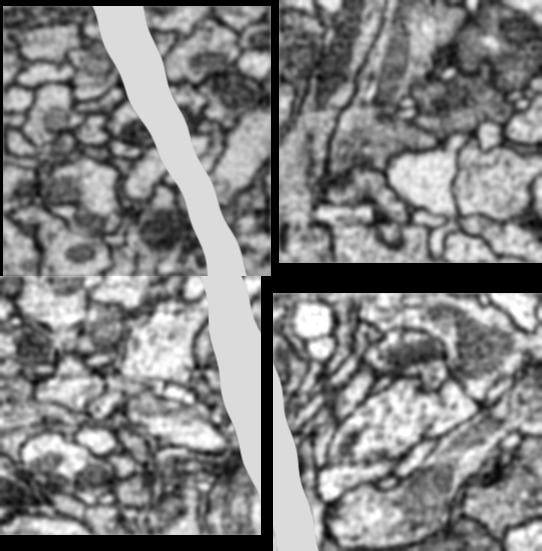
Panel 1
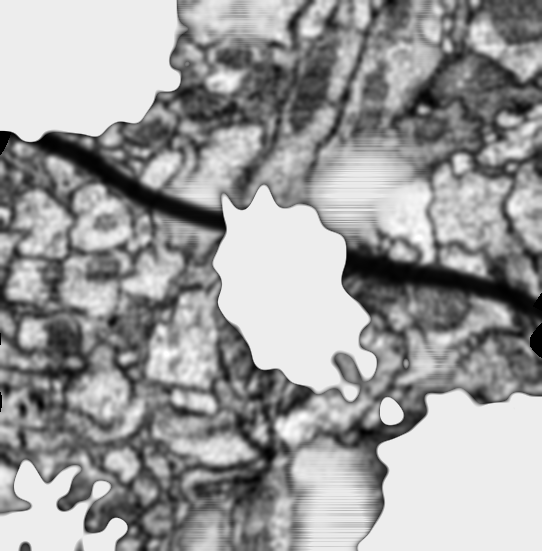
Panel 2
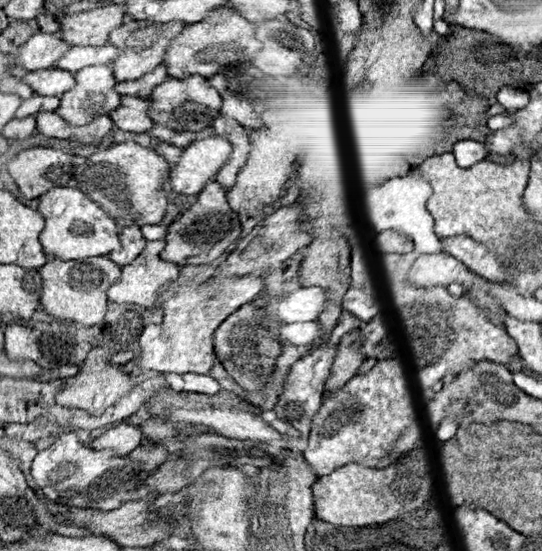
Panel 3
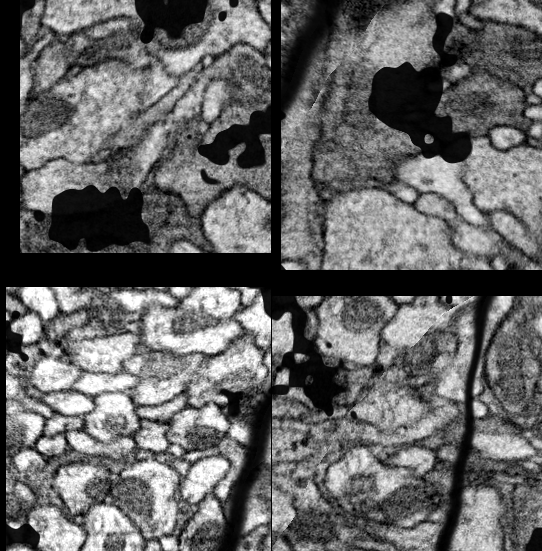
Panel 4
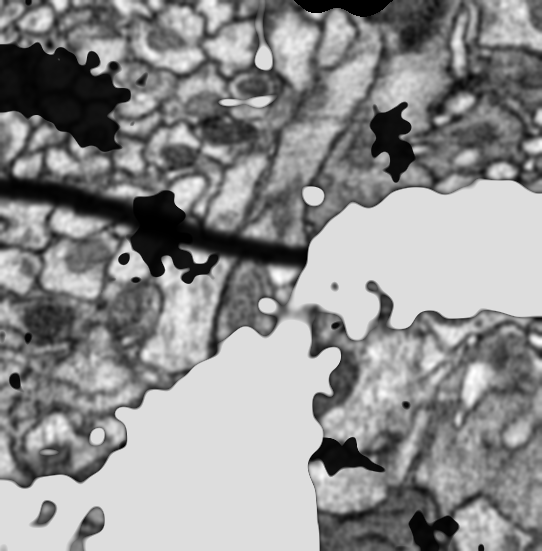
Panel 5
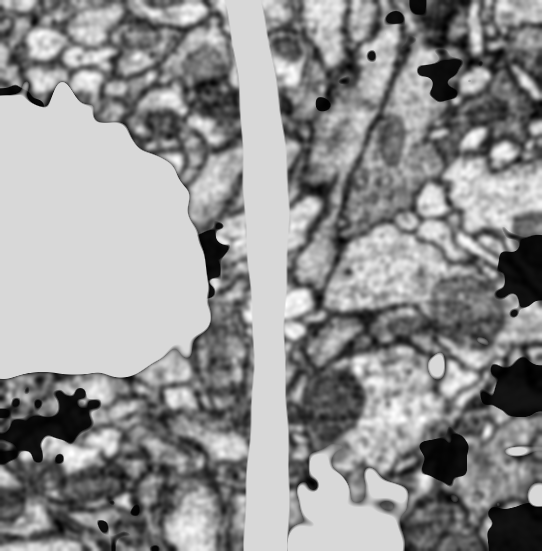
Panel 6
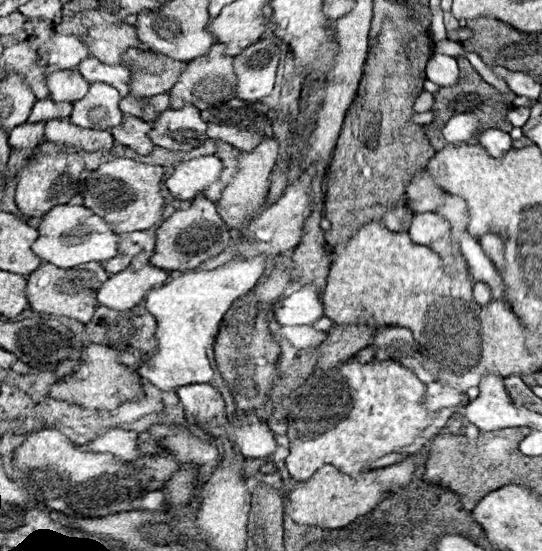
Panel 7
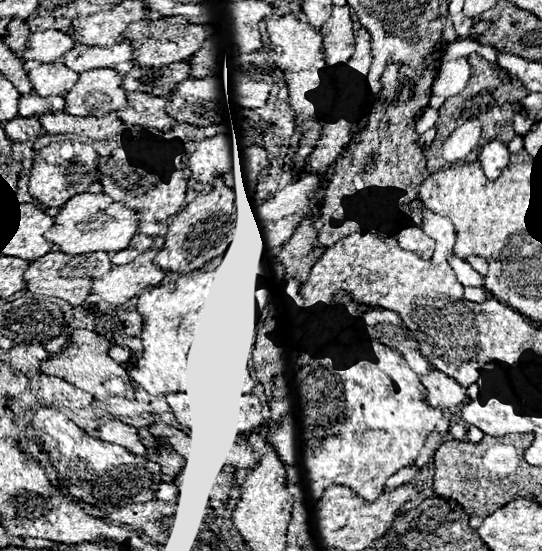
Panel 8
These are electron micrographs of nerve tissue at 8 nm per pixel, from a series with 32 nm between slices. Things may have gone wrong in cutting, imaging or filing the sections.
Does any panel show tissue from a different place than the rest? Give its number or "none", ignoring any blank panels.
none

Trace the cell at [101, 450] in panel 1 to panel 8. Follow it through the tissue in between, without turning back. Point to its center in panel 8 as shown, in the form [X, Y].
[124, 435]

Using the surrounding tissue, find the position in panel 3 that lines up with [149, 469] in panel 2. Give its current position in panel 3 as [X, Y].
[148, 438]

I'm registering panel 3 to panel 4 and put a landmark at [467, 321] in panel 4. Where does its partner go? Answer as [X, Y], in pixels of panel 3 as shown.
[168, 296]

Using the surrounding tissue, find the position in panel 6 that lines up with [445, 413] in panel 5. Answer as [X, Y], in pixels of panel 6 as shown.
[471, 431]

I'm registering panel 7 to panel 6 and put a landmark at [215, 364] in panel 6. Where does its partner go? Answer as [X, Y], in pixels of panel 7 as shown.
[238, 364]

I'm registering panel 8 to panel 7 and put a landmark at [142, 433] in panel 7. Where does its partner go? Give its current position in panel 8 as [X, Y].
[139, 429]

